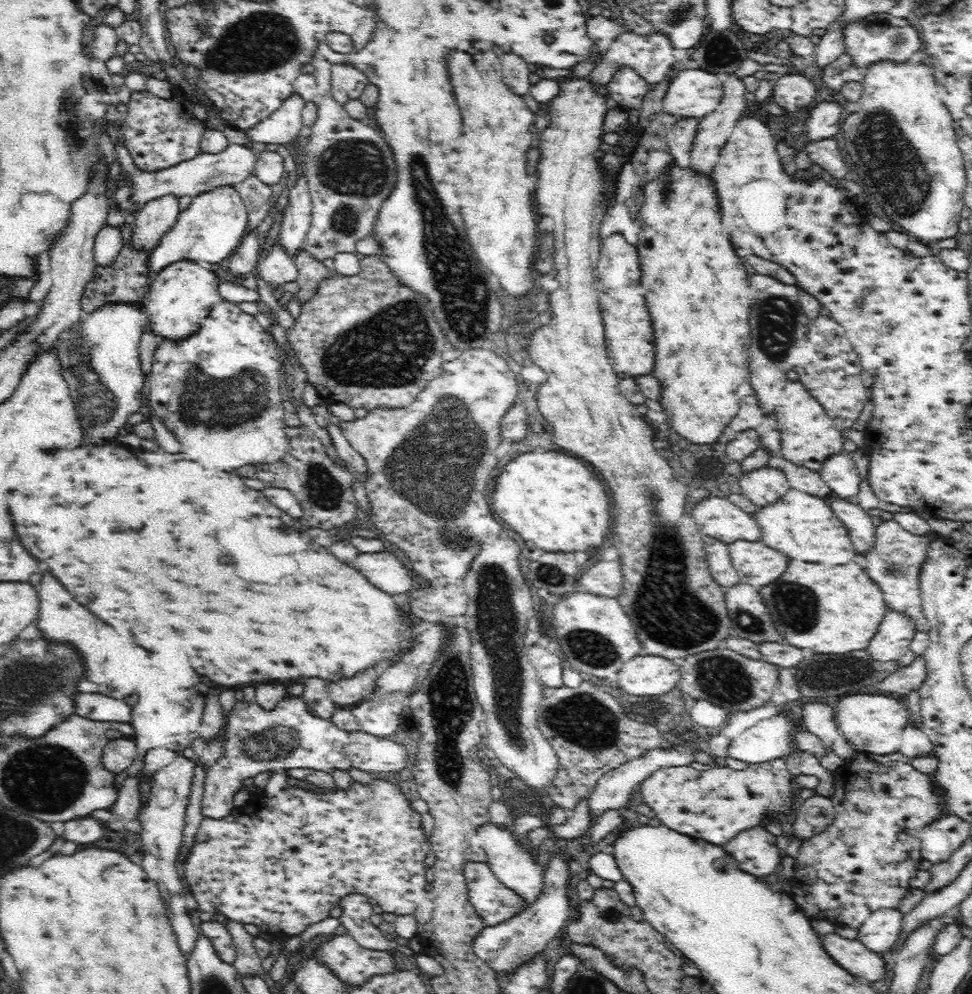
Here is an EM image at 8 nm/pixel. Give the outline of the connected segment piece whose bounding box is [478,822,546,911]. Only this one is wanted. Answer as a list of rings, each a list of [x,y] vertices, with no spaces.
[[[489,822],[478,830],[478,834],[486,854],[485,863],[489,866],[493,876],[502,882],[504,886],[525,899],[525,906],[520,908],[520,911],[532,906],[538,900],[537,896],[542,892],[546,867],[538,863],[537,857],[531,854],[530,848],[527,848],[525,841],[515,840],[507,827],[498,828],[495,824]]]

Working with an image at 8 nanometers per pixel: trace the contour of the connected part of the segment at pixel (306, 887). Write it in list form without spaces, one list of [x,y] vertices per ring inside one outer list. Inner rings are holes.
[[[368,771],[368,774],[372,776],[371,783],[369,785],[364,785],[362,782],[356,782],[350,774],[344,774],[344,782],[335,782],[334,781],[334,790],[330,792],[330,790],[324,790],[324,788],[320,788],[320,786],[292,786],[287,787],[287,785],[284,787],[283,790],[280,790],[276,794],[276,796],[270,797],[266,795],[265,793],[258,793],[257,795],[251,795],[249,798],[249,803],[247,805],[244,805],[242,808],[234,808],[232,809],[224,818],[221,819],[214,819],[210,817],[204,817],[202,819],[202,822],[200,822],[200,828],[198,829],[198,834],[195,834],[196,844],[190,848],[190,854],[186,856],[183,866],[184,866],[184,877],[188,882],[188,889],[192,892],[192,895],[194,896],[194,899],[197,901],[197,912],[199,911],[206,911],[210,912],[213,916],[218,915],[224,915],[226,919],[230,919],[232,921],[236,921],[238,923],[242,924],[255,924],[261,932],[264,933],[272,933],[272,934],[294,934],[298,932],[303,932],[306,930],[307,926],[310,926],[310,924],[314,924],[314,922],[320,922],[320,920],[324,920],[324,918],[328,918],[330,916],[330,910],[334,908],[335,906],[339,905],[339,903],[342,901],[342,898],[346,896],[347,894],[362,894],[364,896],[367,896],[367,898],[372,898],[376,901],[376,905],[382,907],[383,912],[393,912],[396,915],[407,915],[412,914],[414,910],[416,910],[416,902],[414,902],[414,898],[422,898],[424,894],[426,894],[426,889],[424,889],[424,886],[426,886],[426,875],[424,868],[424,862],[422,862],[422,858],[418,860],[418,856],[412,856],[412,854],[418,854],[418,850],[420,852],[424,852],[424,850],[428,850],[428,836],[426,836],[426,833],[422,830],[421,825],[421,815],[420,813],[416,812],[416,806],[412,806],[412,798],[408,798],[408,788],[406,788],[403,784],[400,782],[400,778],[392,778],[392,774],[384,773],[372,773],[372,771]]]

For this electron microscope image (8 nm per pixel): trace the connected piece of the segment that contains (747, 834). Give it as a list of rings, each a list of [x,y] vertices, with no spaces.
[[[758,825],[738,833],[722,845],[737,868],[754,876],[768,876],[781,870],[780,850],[776,837]]]

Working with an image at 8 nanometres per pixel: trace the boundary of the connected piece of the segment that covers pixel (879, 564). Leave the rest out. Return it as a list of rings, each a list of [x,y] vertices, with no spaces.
[[[886,520],[876,526],[876,544],[868,552],[858,554],[865,573],[873,584],[882,590],[882,598],[890,611],[902,612],[912,620],[917,632],[928,633],[928,622],[921,607],[919,576],[928,555],[928,536],[914,536],[898,524],[897,520]]]

